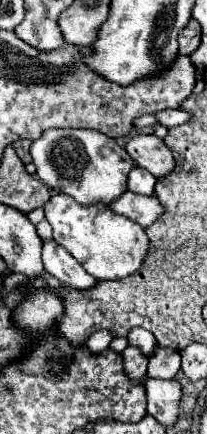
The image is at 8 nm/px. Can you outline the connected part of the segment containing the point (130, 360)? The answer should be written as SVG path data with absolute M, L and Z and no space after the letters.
M128 346L124 352L124 370L130 378L134 380L144 380L146 378L146 366L148 366L148 358L144 358L142 350L136 346Z

